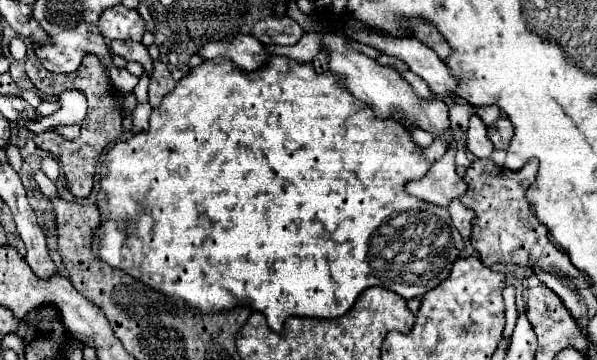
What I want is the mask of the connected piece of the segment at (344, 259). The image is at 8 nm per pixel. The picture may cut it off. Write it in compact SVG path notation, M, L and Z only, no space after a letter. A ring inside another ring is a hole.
M228 58L204 60L200 66L196 66L194 70L190 70L190 72L174 86L174 90L162 100L162 106L158 106L158 108L152 110L148 132L134 134L130 140L118 142L114 148L110 148L110 152L108 152L108 156L106 156L108 174L102 176L102 180L100 180L102 188L100 188L97 197L106 197L108 202L104 202L104 204L110 204L111 213L110 218L108 218L108 216L104 218L102 226L100 226L98 232L96 232L96 234L98 234L98 236L96 236L96 254L98 254L106 264L110 264L112 268L124 270L124 272L130 274L132 278L136 278L136 280L140 280L140 282L144 282L144 284L148 284L148 286L160 290L160 292L166 292L166 294L170 294L170 296L174 296L174 298L182 298L182 300L190 302L192 306L200 308L202 312L226 310L226 308L232 308L232 306L236 306L236 304L247 304L252 310L262 312L262 314L266 316L266 320L268 320L268 326L270 326L272 330L276 330L276 332L282 330L282 324L284 324L284 320L286 320L288 316L310 316L310 318L312 318L312 316L314 316L314 318L336 318L336 316L338 316L338 318L340 318L340 316L344 316L344 312L350 310L350 306L356 302L356 298L362 294L362 290L372 288L372 286L388 288L388 290L396 292L396 294L398 294L400 298L404 298L404 300L422 298L426 292L430 292L434 286L438 286L442 280L448 278L448 274L450 274L450 270L452 270L452 264L458 260L460 252L464 250L464 240L462 240L462 236L458 234L458 230L454 228L454 224L452 224L452 220L450 220L448 208L438 208L438 206L428 204L428 202L424 202L424 200L416 200L414 196L410 196L410 194L404 190L404 186L406 186L408 180L412 182L412 180L416 180L416 178L422 178L422 176L430 170L430 162L422 156L422 148L412 140L408 128L406 128L406 126L400 126L400 122L396 122L394 118L376 118L376 116L372 114L372 110L370 110L368 106L364 106L364 102L360 102L358 98L354 98L354 96L352 96L346 88L342 88L342 86L344 86L344 84L342 84L340 78L336 78L336 74L332 74L332 72L318 74L312 64L308 64L308 62L302 64L302 62L296 62L296 60L292 60L292 58L288 58L288 62L268 62L268 64L264 64L262 68L254 70L254 72L242 72L242 70L236 68ZM432 242L438 242L438 244L444 242L446 248L432 254L432 250L428 248ZM412 284L428 284L428 288L426 288L426 292L408 292L408 290L412 290L412 288L410 288Z

